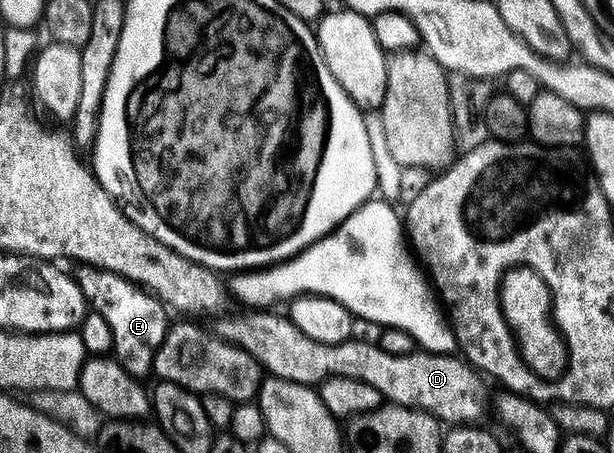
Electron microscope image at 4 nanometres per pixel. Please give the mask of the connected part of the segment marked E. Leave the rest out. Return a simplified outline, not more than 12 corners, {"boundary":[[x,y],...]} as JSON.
{"boundary":[[80,265],[76,284],[114,333],[115,360],[149,374],[170,326],[152,292]]}

